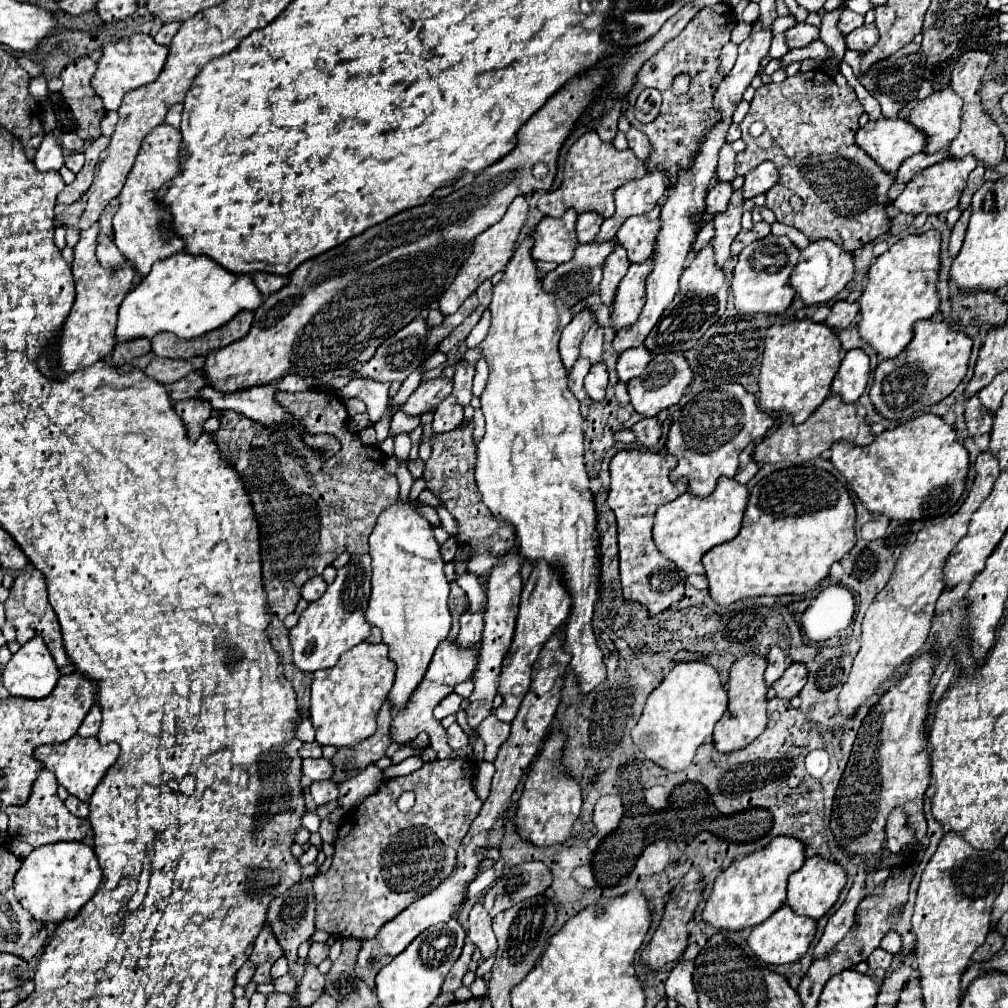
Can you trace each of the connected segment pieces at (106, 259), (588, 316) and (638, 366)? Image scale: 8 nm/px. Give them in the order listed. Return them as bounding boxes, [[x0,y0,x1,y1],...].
[[97,234,125,268],[559,310,595,370],[617,346,651,382]]

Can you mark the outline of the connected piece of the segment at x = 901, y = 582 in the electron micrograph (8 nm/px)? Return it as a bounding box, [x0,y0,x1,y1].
[839,450,999,716]

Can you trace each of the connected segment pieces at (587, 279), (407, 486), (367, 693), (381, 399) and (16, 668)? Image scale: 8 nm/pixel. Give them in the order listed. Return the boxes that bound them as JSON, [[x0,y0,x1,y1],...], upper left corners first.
[[543,240,614,306],[397,462,413,500],[311,644,395,746],[338,376,391,424],[1,638,61,700]]

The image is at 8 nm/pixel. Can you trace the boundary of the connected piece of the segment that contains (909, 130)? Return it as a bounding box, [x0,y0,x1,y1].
[855,118,925,174]

